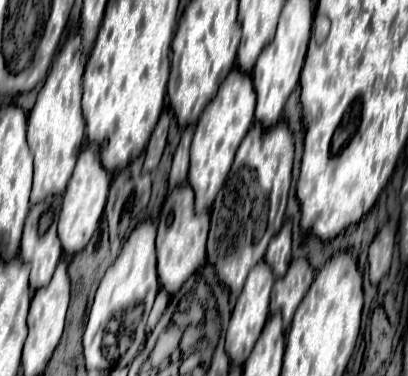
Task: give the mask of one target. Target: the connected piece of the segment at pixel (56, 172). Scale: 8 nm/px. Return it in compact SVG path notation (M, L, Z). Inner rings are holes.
M80 32L68 34L66 42L50 64L44 86L36 98L34 108L28 114L28 146L34 154L34 186L30 200L40 202L50 194L64 194L66 184L72 176L78 152L84 144L84 118L80 110L82 98L82 72L84 72L84 50Z

